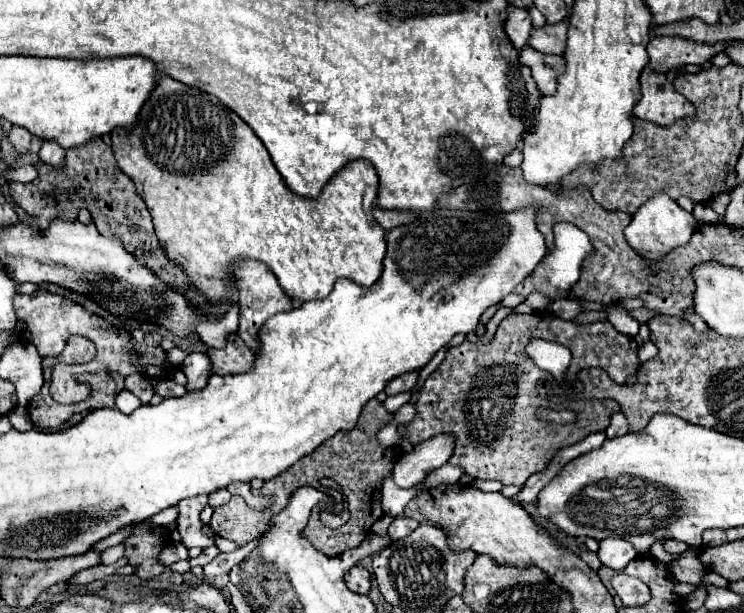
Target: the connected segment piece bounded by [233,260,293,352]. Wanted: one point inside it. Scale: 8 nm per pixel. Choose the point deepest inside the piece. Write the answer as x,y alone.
260,296

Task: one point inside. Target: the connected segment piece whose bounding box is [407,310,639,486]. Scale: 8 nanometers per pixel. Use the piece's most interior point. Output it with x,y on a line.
483,393

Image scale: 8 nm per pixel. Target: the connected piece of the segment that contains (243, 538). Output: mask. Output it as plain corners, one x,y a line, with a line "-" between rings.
231,496
225,506
215,508
209,526
215,534
233,540
237,546
245,546
247,542
259,538
269,524
273,510
251,510
241,496

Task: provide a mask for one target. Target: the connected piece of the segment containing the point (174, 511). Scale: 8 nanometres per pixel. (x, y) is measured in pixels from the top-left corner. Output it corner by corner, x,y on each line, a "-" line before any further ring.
173,506
173,508
167,508
161,514
153,516
151,522
155,522
155,524
173,524
173,522
177,522
177,516
179,516
179,508

